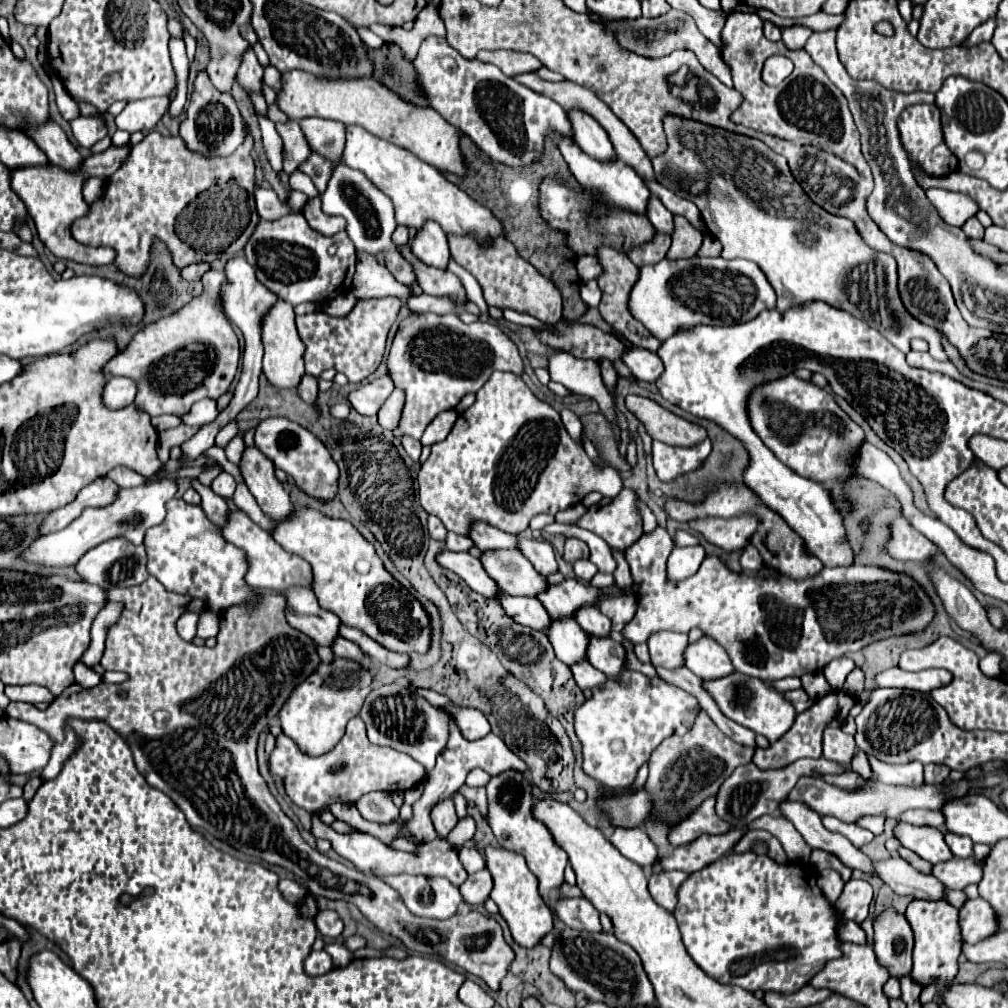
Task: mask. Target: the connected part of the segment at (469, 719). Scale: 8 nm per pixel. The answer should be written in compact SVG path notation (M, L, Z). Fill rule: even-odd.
M452 707L452 719L458 725L460 733L464 735L464 739L468 741L476 741L482 739L490 733L490 723L486 719L486 715L478 709L472 707Z

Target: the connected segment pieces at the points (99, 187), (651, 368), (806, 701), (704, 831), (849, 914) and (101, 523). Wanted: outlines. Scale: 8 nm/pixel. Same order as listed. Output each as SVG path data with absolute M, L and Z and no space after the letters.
M90 177L84 183L84 199L86 199L86 203L94 203L102 195L104 195L104 181L98 179L98 177Z
M628 347L622 355L624 365L632 371L632 375L638 381L650 381L654 383L658 379L658 375L664 371L660 357L648 349L642 347Z
M796 689L796 691L788 691L788 693L784 693L790 701L792 701L792 705L796 707L796 711L798 713L802 713L802 711L806 711L806 709L810 709L812 707L812 699L806 695L806 691L804 689Z
M716 795L708 797L696 811L688 813L678 825L674 825L668 833L670 843L692 843L700 835L722 835L724 831L730 831L732 825L722 821L716 815Z
M850 879L844 885L840 899L836 901L836 911L844 919L852 919L856 923L862 923L869 915L869 905L873 897L873 888L868 881Z
M162 481L162 483L152 483L152 485L142 485L134 489L120 489L120 495L112 507L102 507L102 509L88 509L80 519L70 523L66 529L42 535L24 551L24 559L30 563L38 565L48 565L48 567L62 567L62 565L76 565L78 559L90 551L92 547L112 539L112 537L126 537L130 543L142 543L144 533L158 525L166 517L166 501L170 501L176 493L176 483L174 481Z

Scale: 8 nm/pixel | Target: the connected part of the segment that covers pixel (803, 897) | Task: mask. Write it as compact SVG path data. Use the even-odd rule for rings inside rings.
M728 853L720 861L692 873L680 887L674 911L682 941L696 965L718 983L738 985L746 991L794 993L808 983L830 959L840 957L834 907L816 885L816 875L800 863L780 865L766 855Z

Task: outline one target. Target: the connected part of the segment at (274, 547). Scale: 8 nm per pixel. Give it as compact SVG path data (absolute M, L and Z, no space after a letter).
M228 509L228 515L226 515L226 523L218 527L220 529L220 535L236 545L238 549L242 549L246 553L246 561L248 561L248 571L244 575L246 583L252 587L252 589L274 589L274 591L280 591L284 593L288 587L292 585L304 585L304 587L310 587L310 577L312 577L312 569L310 565L300 559L298 555L294 553L288 553L286 549L282 549L270 535L270 531L258 527L244 511L240 509Z

